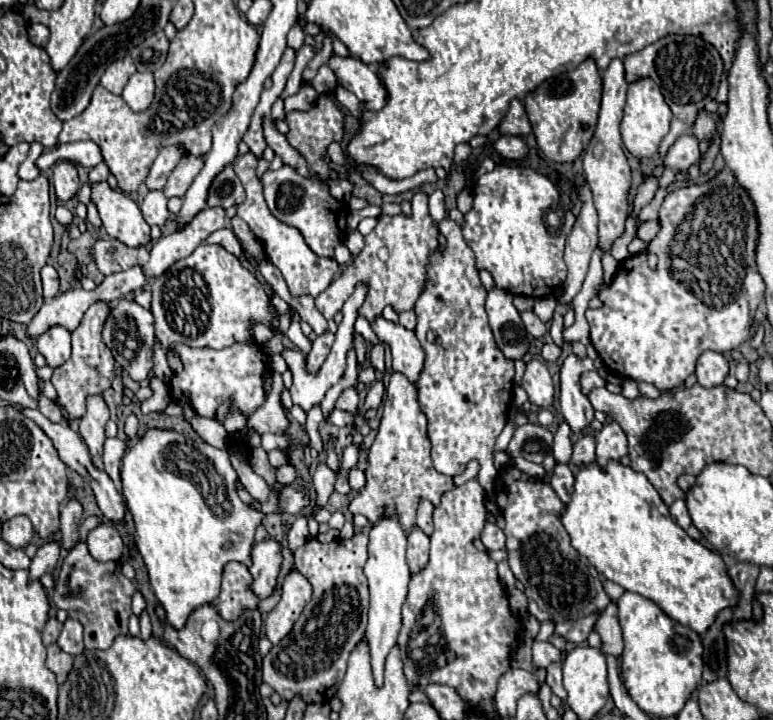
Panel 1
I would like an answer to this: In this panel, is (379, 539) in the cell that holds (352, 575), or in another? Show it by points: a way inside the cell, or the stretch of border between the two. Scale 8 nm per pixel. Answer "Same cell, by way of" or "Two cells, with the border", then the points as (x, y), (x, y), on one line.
Two cells, with the border (367, 532), (369, 538), (367, 547), (368, 557), (366, 563), (364, 564), (363, 571), (366, 575), (369, 587)

